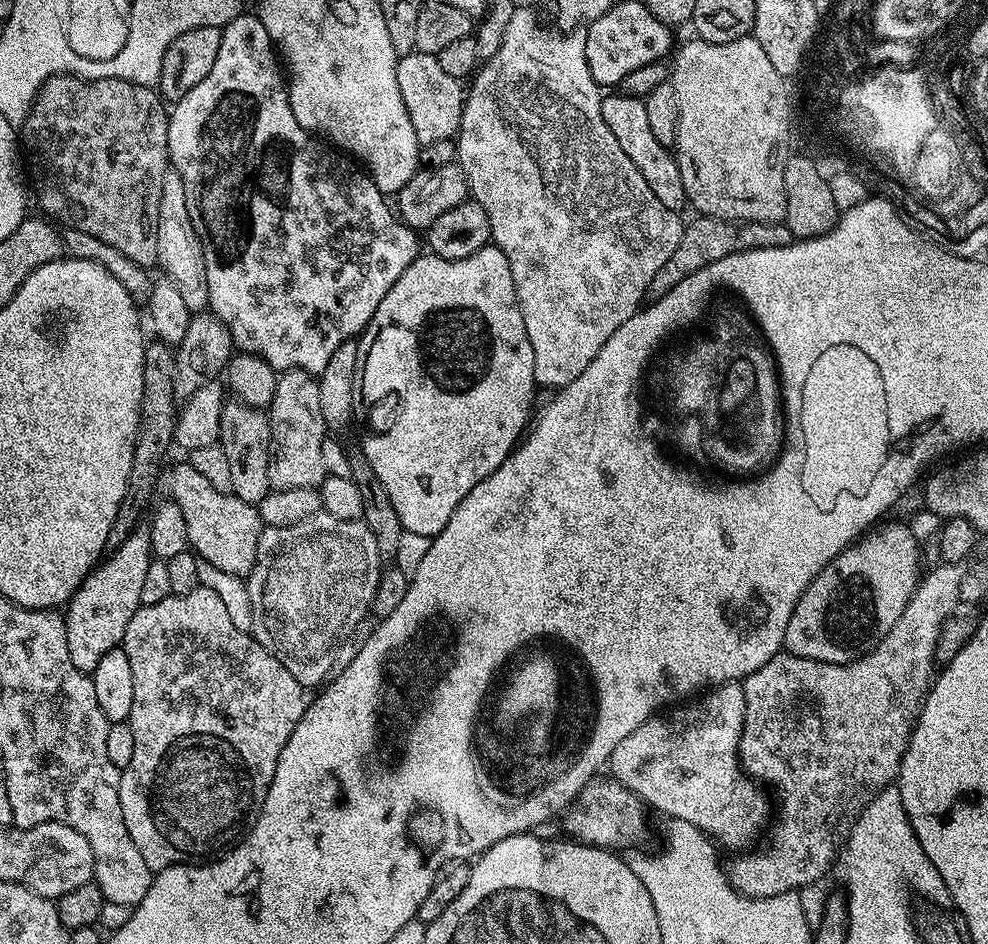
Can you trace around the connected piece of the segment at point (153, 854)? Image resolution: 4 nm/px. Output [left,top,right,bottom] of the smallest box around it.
[120,586,310,873]

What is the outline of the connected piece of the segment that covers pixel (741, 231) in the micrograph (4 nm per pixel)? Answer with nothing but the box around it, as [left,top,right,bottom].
[648,215,794,301]

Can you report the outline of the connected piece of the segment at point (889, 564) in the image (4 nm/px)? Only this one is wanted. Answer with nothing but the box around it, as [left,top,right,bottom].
[784,524,922,664]

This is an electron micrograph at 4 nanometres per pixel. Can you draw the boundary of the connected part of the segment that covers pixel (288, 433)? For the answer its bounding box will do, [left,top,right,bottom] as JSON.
[266,368,328,490]

